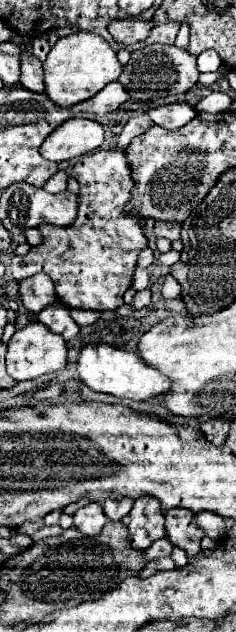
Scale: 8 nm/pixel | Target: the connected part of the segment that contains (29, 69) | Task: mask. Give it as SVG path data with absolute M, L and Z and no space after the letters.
M23 39L23 45L21 45L21 87L27 91L45 93L43 63L35 55L29 55L23 49L27 43L29 43L29 39Z

